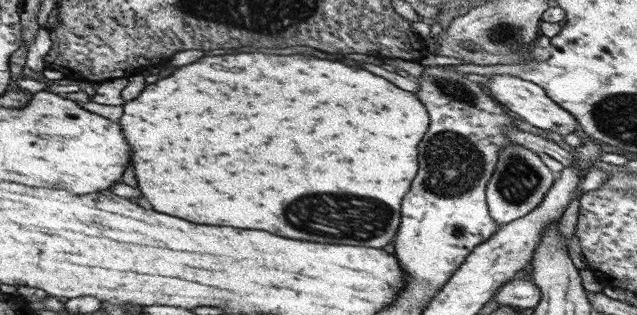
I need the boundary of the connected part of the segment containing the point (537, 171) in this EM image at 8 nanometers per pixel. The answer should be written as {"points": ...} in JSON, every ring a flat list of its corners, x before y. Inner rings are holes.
{"points":[[515,143,498,150,496,157,496,166,485,186,485,203,488,215,500,226,534,210,556,176,540,161,536,153]]}

